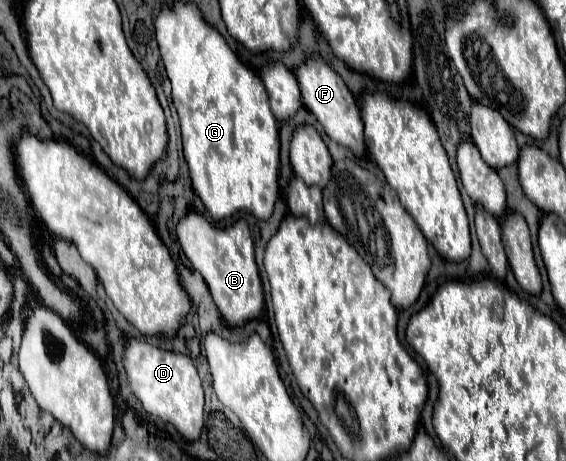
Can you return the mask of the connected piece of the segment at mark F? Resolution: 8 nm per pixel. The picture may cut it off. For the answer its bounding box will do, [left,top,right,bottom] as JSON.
[296,54,366,156]

